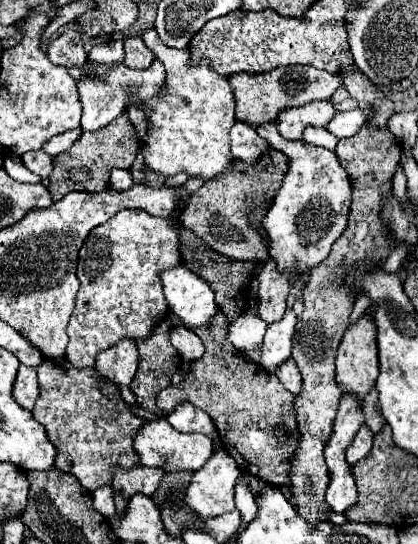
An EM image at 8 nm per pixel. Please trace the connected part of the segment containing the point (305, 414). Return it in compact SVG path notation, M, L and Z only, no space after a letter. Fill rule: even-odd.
M355 65L353 73L337 75L343 79L343 87L347 89L347 93L357 101L357 109L373 109L373 117L369 117L369 121L363 125L363 129L355 133L355 137L347 137L337 143L335 153L337 157L341 157L341 167L347 169L351 181L349 221L341 237L333 243L329 257L309 273L309 283L303 287L305 311L297 317L297 331L293 337L293 359L303 375L303 391L295 397L301 445L291 461L291 501L297 505L297 513L311 523L325 521L325 511L329 511L323 501L325 489L329 485L329 469L325 465L323 449L333 433L333 421L337 405L341 401L341 389L337 389L335 381L335 357L339 341L349 325L353 305L357 301L357 293L349 287L347 271L357 263L381 263L391 255L395 247L389 229L379 219L379 213L381 197L391 193L391 179L401 159L401 145L387 127L387 121L395 113L393 101L387 99L387 95L379 87L375 87ZM299 341L313 343L309 343L307 349L299 349Z

